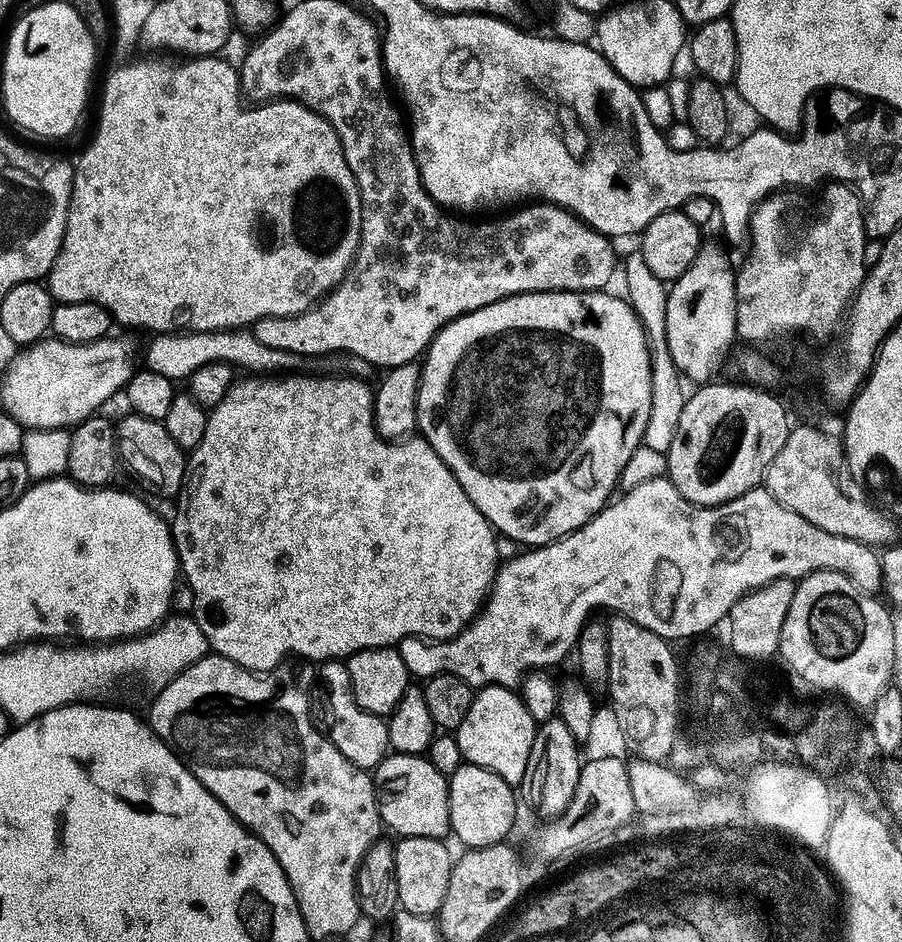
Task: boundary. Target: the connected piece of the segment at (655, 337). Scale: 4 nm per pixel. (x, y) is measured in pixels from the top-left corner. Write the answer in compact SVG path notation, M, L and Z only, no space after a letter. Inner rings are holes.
M634 250L626 262L626 282L628 284L628 300L643 323L648 335L649 347L652 350L652 406L650 424L644 436L645 447L667 455L677 434L682 412L687 404L687 391L684 392L683 377L675 366L669 346L667 332L667 304L669 291L652 270L648 268L645 256L640 250Z

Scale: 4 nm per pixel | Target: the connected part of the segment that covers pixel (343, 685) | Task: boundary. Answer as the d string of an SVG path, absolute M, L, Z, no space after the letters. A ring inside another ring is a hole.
M328 662L323 665L320 676L328 687L328 704L332 707L332 716L336 721L332 724L331 742L354 766L365 770L375 770L384 760L388 759L392 743L388 733L388 720L375 716L358 706L354 698L354 690L350 686L350 670L347 663Z

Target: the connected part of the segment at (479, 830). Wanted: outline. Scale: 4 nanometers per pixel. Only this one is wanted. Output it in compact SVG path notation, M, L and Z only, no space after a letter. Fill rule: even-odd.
M465 763L450 777L448 793L452 832L465 844L465 849L489 848L495 844L503 844L513 835L515 800L518 796L513 785L498 778L498 774Z

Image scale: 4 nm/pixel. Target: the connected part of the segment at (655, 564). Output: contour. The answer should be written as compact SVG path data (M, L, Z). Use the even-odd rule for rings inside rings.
M667 477L648 481L632 491L627 491L623 496L624 498L622 500L618 501L619 499L617 499L601 511L586 527L580 528L568 536L564 536L552 545L529 549L525 551L526 554L522 554L508 563L505 561L499 567L494 578L493 589L487 599L484 613L479 615L464 631L460 632L455 639L432 643L421 637L404 639L399 644L398 651L402 654L402 660L406 663L406 668L411 673L413 679L427 682L436 676L448 675L462 678L474 690L486 687L515 689L517 687L516 684L519 681L521 683L529 672L548 670L544 668L556 666L562 663L570 654L571 656L573 655L579 641L583 637L584 632L582 630L584 626L585 628L587 627L588 621L586 622L586 614L592 606L612 610L611 613L619 617L624 617L646 630L650 630L650 632L660 636L666 642L676 644L678 640L702 636L706 632L714 629L719 623L722 624L727 619L730 610L742 597L752 591L764 588L774 581L787 579L801 580L811 573L816 572L836 572L843 574L844 564L860 564L860 560L875 560L879 555L873 547L858 540L834 536L828 534L828 532L824 532L824 530L820 530L814 524L810 524L804 517L781 504L767 488L762 486L751 491L750 494L744 496L742 499L736 500L734 503L725 504L723 508L698 507L696 504L689 502ZM692 575L694 575L695 588L700 590L704 596L710 595L710 608L696 609L694 612L694 624L683 624L680 619L674 618L673 608L686 584L686 580L690 579Z

